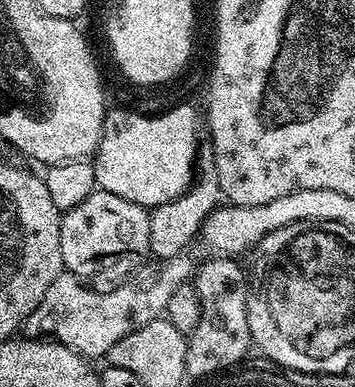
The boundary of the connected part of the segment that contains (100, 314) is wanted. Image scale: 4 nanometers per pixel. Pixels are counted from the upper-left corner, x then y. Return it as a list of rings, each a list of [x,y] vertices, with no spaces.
[[[189,254],[151,264],[138,268],[129,279],[110,292],[96,292],[72,272],[62,270],[55,282],[47,286],[43,302],[39,302],[39,306],[35,306],[35,310],[31,310],[25,319],[24,335],[29,338],[52,338],[86,358],[104,358],[119,338],[131,334],[131,330],[139,330],[139,326],[147,326],[147,322],[162,319],[172,292],[186,283],[195,271],[195,260]]]

